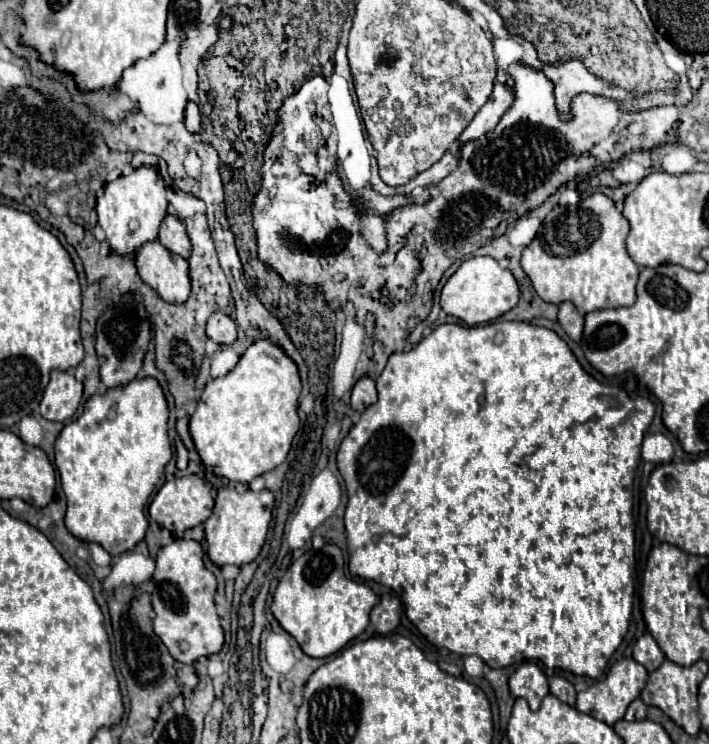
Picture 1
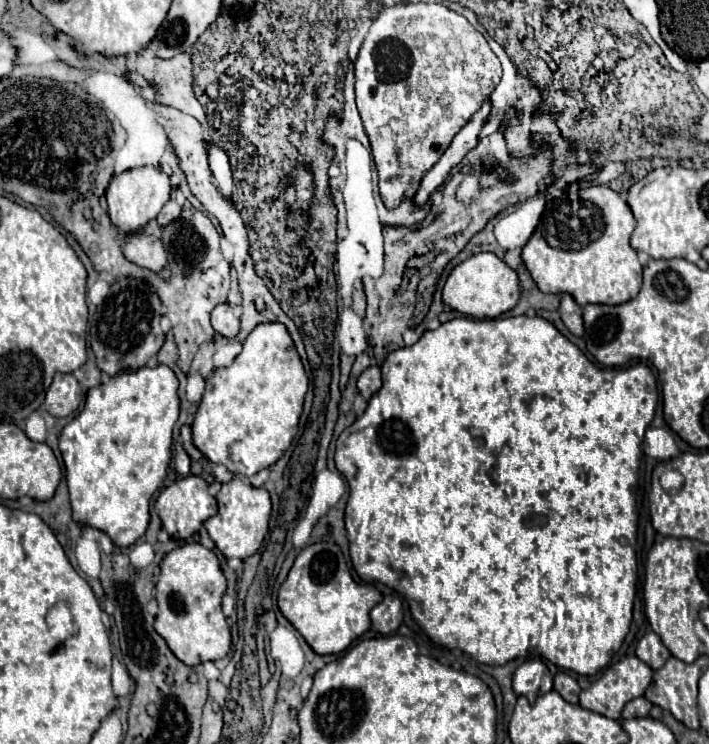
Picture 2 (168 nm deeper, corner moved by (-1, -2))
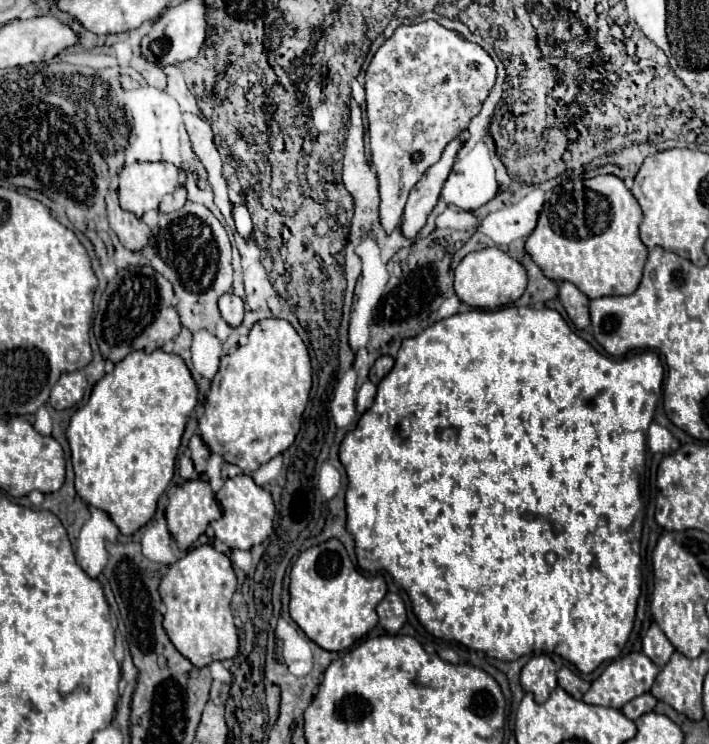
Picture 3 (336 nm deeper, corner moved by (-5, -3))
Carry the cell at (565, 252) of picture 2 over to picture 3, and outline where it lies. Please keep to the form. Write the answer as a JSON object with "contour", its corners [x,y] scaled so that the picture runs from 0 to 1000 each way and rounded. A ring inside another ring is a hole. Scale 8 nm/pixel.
{"contour":[[[870,237],[803,242],[794,245],[769,272],[760,288],[757,306],[746,317],[740,336],[774,376],[805,379],[817,390],[822,390],[822,395],[828,395],[828,401],[834,403],[848,398],[887,398],[901,387],[907,358],[913,349],[913,333],[901,323],[904,296],[907,288],[896,263],[882,253],[879,242],[873,242]]]}

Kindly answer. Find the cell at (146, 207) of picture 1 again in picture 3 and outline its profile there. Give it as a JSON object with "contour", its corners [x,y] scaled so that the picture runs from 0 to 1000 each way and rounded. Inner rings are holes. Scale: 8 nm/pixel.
{"contour":[[[190,218],[176,223],[168,234],[168,274],[173,282],[188,285],[199,293],[210,282],[221,282],[233,261],[241,261],[250,253],[250,226],[238,218]]]}

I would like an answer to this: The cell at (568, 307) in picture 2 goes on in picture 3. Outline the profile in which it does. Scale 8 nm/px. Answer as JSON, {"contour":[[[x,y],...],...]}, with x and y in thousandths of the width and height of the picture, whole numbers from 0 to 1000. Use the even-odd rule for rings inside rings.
{"contour":[[[805,379],[788,382],[788,403],[811,441],[822,444],[831,438],[831,401]]]}

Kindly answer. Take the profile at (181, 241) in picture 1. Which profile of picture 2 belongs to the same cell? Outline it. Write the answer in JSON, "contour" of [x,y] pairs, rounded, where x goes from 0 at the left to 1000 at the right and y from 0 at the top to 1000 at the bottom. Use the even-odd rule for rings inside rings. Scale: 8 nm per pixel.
{"contour":[[[236,270],[221,289],[221,300],[224,302],[238,302],[241,297],[247,297],[252,292],[252,286],[255,286],[255,276],[250,270]]]}

